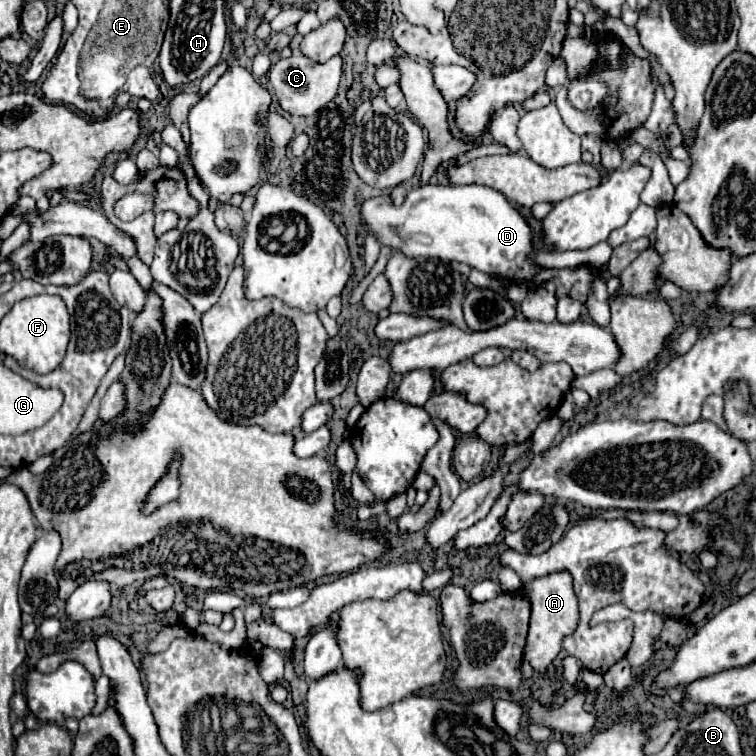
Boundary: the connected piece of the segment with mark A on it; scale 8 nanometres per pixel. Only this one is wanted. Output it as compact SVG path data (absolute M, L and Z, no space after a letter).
M549 574L545 578L535 578L531 584L527 584L529 600L531 600L531 624L529 624L529 636L525 646L525 660L531 664L531 668L539 674L545 674L549 664L557 658L561 652L563 638L573 634L579 622L579 610L577 610L577 596L573 592L573 582L569 574Z

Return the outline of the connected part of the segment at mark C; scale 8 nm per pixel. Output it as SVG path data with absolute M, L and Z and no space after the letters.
M293 54L291 58L277 60L269 68L269 82L279 100L279 106L291 116L311 116L319 108L329 104L337 94L339 78L341 78L341 56L333 56L325 64L315 64L313 60L301 54Z

